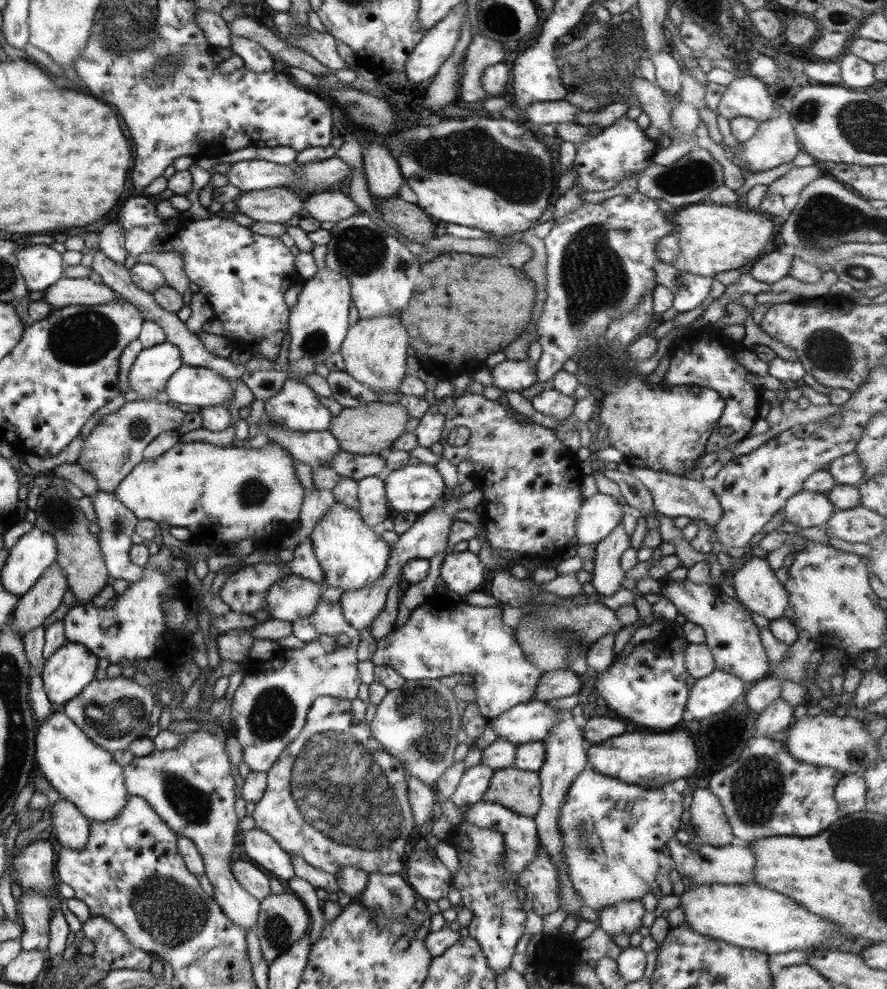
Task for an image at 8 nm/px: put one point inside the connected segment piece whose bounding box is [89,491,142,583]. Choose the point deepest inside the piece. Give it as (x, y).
(116, 523)

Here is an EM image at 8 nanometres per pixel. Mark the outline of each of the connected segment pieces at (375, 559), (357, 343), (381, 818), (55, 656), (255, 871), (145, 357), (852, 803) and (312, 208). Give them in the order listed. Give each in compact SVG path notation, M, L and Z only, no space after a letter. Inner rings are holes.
M335 502L331 508L326 510L311 530L307 540L310 540L313 554L324 574L324 586L338 586L343 593L354 591L365 585L378 581L386 567L386 560L390 546L381 539L379 530L369 528L361 519L358 512L355 512L339 502Z
M397 312L368 320L359 319L355 325L349 326L341 343L339 352L344 363L344 372L371 391L379 390L381 394L397 393L397 387L405 379L407 339Z
M316 696L307 709L304 725L299 736L296 736L295 740L287 744L282 754L277 757L277 760L267 769L267 772L264 772L264 775L266 776L266 787L260 799L254 804L251 818L254 820L255 828L269 834L271 839L275 840L275 843L287 855L301 857L305 863L313 866L313 868L333 876L345 867L355 867L359 871L367 873L367 875L369 873L391 875L401 872L403 868L401 858L403 858L403 852L405 852L404 846L407 839L413 835L413 819L407 798L407 785L405 784L406 772L395 757L387 754L379 746L379 742L372 736L369 723L364 718L359 722L353 720L349 700L332 696Z
M66 642L59 648L56 648L51 656L48 656L42 664L39 671L43 690L46 699L53 705L64 705L68 700L77 696L84 686L93 680L97 658L93 656L87 648L81 644Z
M231 860L229 870L231 870L231 874L233 874L233 878L236 880L237 884L243 887L247 894L255 898L255 901L259 904L273 889L269 885L269 878L252 862Z
M170 342L142 348L127 374L129 391L133 390L139 401L150 400L163 393L163 387L181 366L181 355Z
M842 773L834 786L835 802L838 808L847 814L864 808L865 793L864 780L853 773Z
M323 190L307 197L302 203L302 215L308 215L320 223L336 223L362 212L342 190Z

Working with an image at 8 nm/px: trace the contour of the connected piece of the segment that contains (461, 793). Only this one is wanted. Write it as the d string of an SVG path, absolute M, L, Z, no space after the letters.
M482 764L469 767L463 772L455 792L450 796L451 802L459 807L481 801L492 776L493 770Z

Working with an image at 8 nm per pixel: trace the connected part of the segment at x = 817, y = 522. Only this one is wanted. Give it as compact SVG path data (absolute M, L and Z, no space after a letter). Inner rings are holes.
M801 490L787 498L783 512L787 522L798 528L811 528L825 524L833 512L833 507L825 494Z

